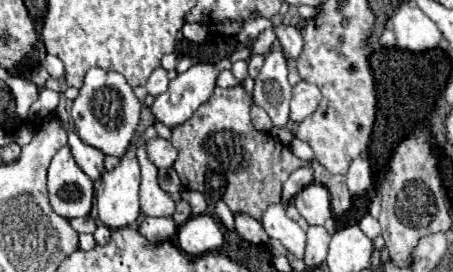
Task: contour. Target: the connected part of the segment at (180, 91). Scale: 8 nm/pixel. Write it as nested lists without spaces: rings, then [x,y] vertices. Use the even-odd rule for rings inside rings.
[[[224,58],[219,64],[215,64],[215,66],[211,66],[211,64],[195,64],[195,66],[191,66],[187,72],[177,74],[177,78],[173,78],[173,80],[169,82],[167,92],[163,92],[161,96],[157,96],[157,98],[153,100],[153,106],[151,106],[153,120],[165,124],[167,128],[175,128],[175,126],[183,124],[183,122],[189,120],[189,118],[193,116],[193,112],[213,94],[217,74],[219,74],[221,70],[231,70],[231,68],[231,60]]]

